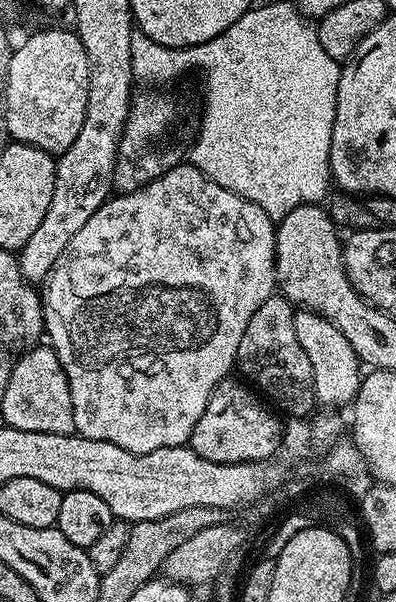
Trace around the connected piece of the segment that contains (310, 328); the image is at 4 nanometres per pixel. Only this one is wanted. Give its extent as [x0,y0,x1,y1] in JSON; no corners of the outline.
[293,310,363,409]

